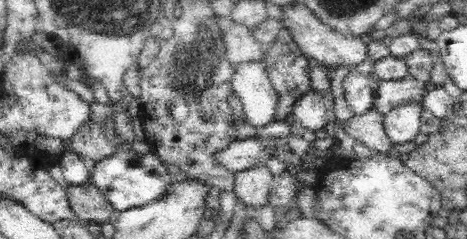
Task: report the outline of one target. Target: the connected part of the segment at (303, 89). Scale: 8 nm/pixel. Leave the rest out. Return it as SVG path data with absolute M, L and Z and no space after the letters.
M282 26L274 44L268 47L263 62L274 91L278 93L276 117L282 121L291 112L292 106L312 91L312 80L308 74L308 65L312 61L300 51L291 32Z

